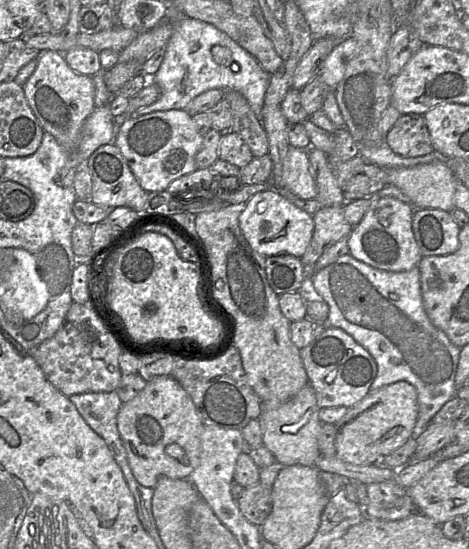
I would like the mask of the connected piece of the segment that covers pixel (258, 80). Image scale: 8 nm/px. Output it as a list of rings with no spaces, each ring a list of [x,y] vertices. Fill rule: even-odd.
[[[180,16],[174,23],[173,34],[165,46],[163,61],[154,76],[148,77],[159,86],[161,95],[157,101],[139,108],[130,116],[142,116],[154,111],[184,110],[199,94],[212,88],[219,88],[242,94],[262,121],[264,97],[270,75],[257,60],[226,33],[210,23],[187,16]],[[214,46],[227,47],[230,51],[228,60],[214,57]]]

